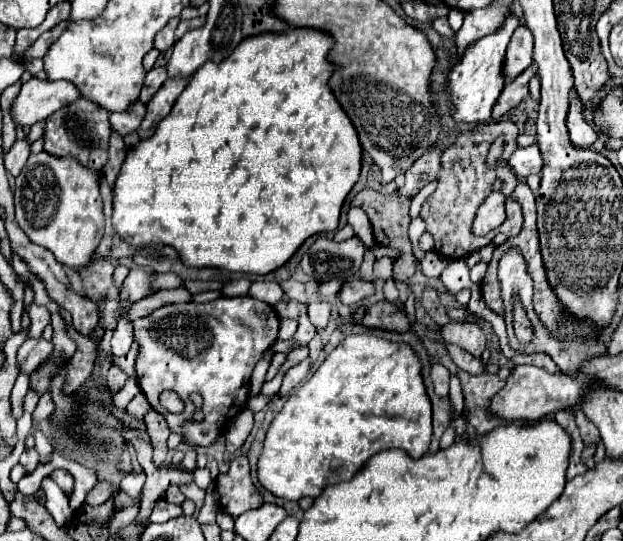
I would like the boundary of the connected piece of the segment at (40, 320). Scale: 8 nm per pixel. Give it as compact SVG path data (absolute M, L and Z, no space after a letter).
M33 304L28 314L31 320L30 328L28 331L29 338L38 338L42 336L45 327L50 324L51 316L49 311L44 306Z

